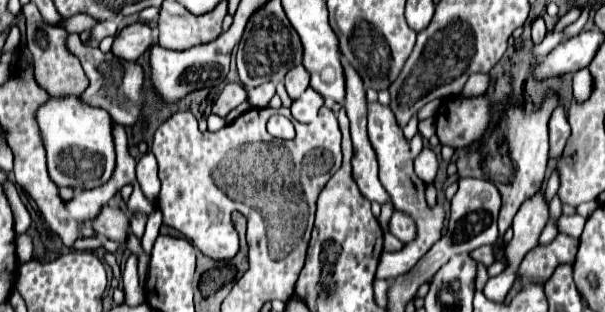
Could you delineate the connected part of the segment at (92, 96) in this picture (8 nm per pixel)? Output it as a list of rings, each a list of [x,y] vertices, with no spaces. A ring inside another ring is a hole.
[[[78,35],[66,37],[66,49],[80,59],[84,73],[90,79],[90,87],[82,93],[82,99],[94,107],[106,109],[120,125],[136,125],[142,119],[142,113],[136,113],[136,101],[142,101],[142,67],[130,61],[118,61],[118,57],[114,57],[112,53],[102,53],[96,47],[86,47]]]

